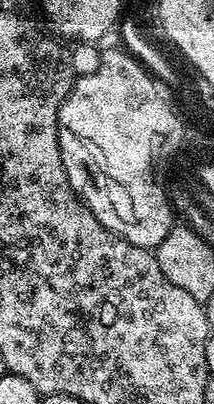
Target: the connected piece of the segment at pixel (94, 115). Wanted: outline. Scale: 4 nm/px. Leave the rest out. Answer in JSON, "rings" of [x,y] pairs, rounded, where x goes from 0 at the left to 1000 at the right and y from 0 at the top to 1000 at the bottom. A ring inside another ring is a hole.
{"rings":[[[495,124],[477,131],[467,163],[449,163],[449,183],[360,191],[271,275],[271,297],[299,297],[346,327],[477,361],[495,401],[477,401],[467,431],[495,441],[505,500],[542,530],[561,530],[561,520],[617,520],[617,540],[598,540],[617,554],[589,554],[617,569],[575,579],[575,589],[706,619],[766,599],[822,554],[822,527],[794,512],[780,468],[743,448],[748,426],[701,426],[720,376],[776,356],[776,337],[813,337],[813,285],[794,275],[813,250],[804,230],[757,205],[607,129]],[[720,356],[738,356],[738,366],[720,366]]]}

